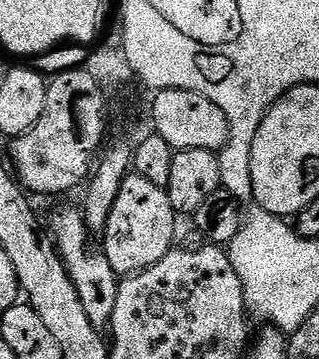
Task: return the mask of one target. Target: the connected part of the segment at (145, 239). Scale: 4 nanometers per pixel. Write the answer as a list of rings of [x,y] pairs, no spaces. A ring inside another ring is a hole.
[[[131,172],[120,187],[119,195],[108,217],[107,229],[100,240],[101,252],[105,253],[112,271],[119,275],[139,273],[164,259],[175,248],[174,220],[176,214],[164,189],[156,183],[148,183],[139,173]]]

